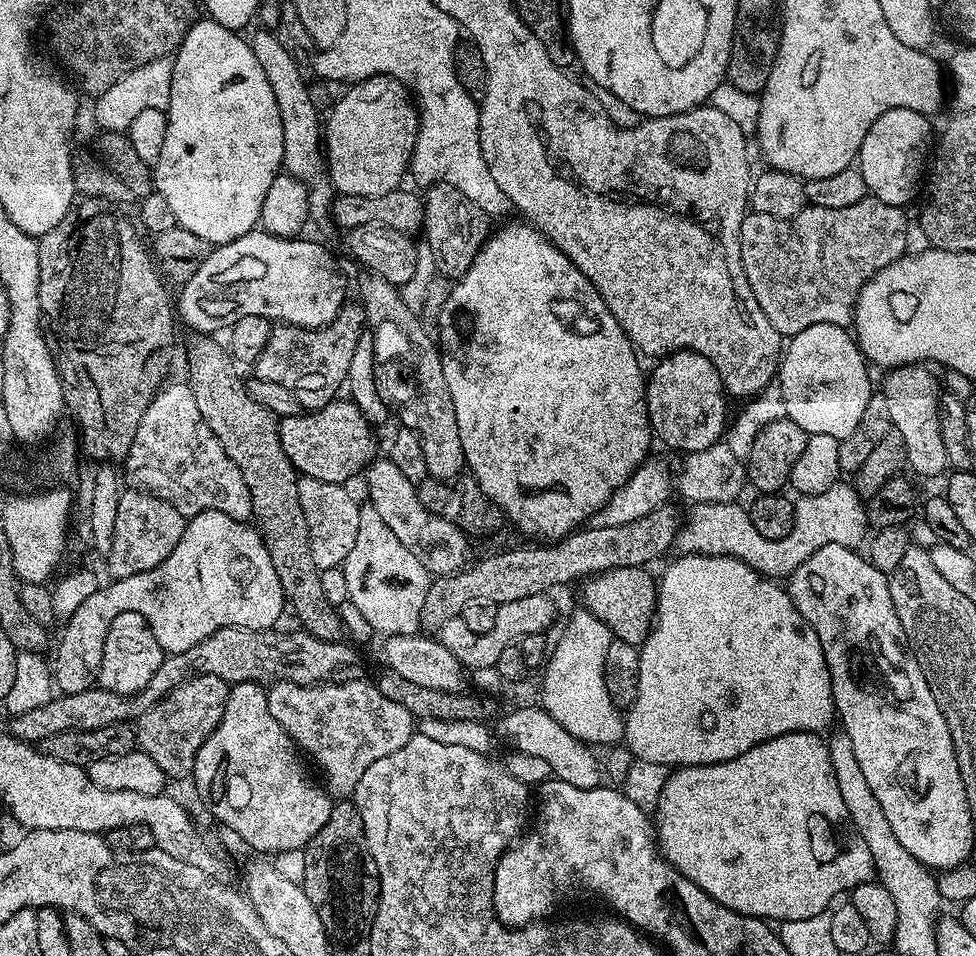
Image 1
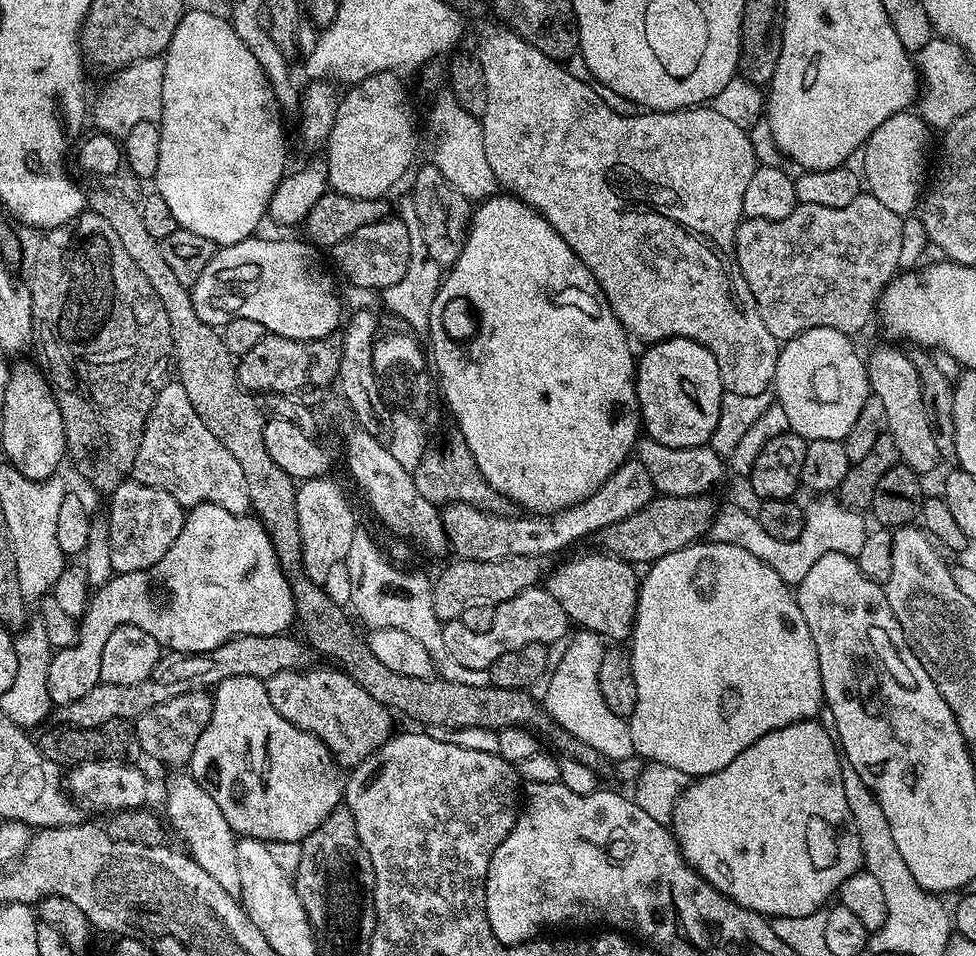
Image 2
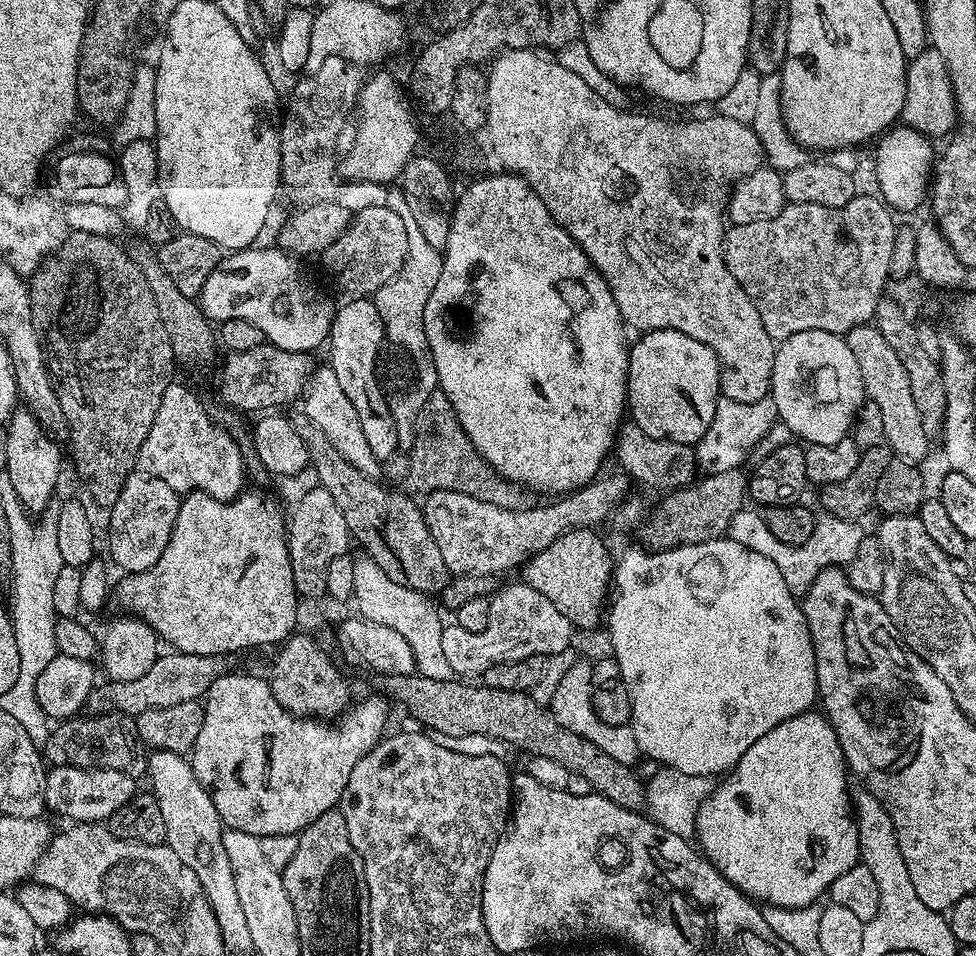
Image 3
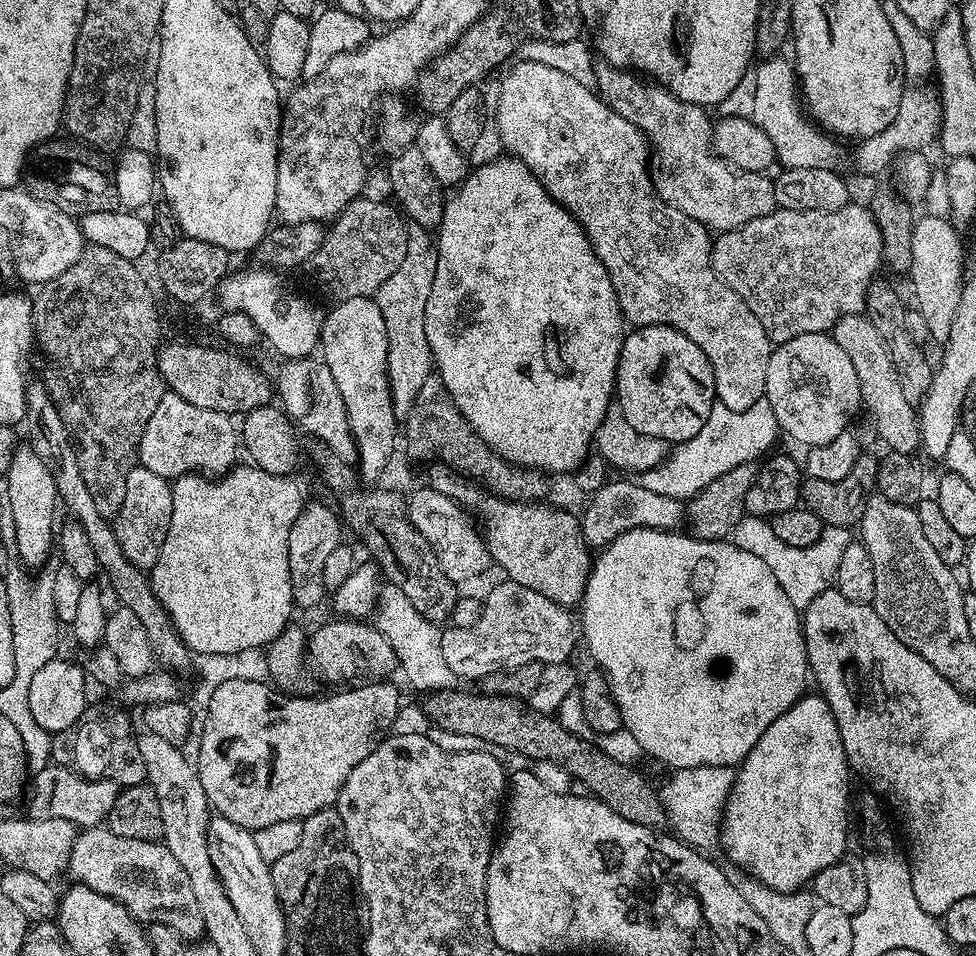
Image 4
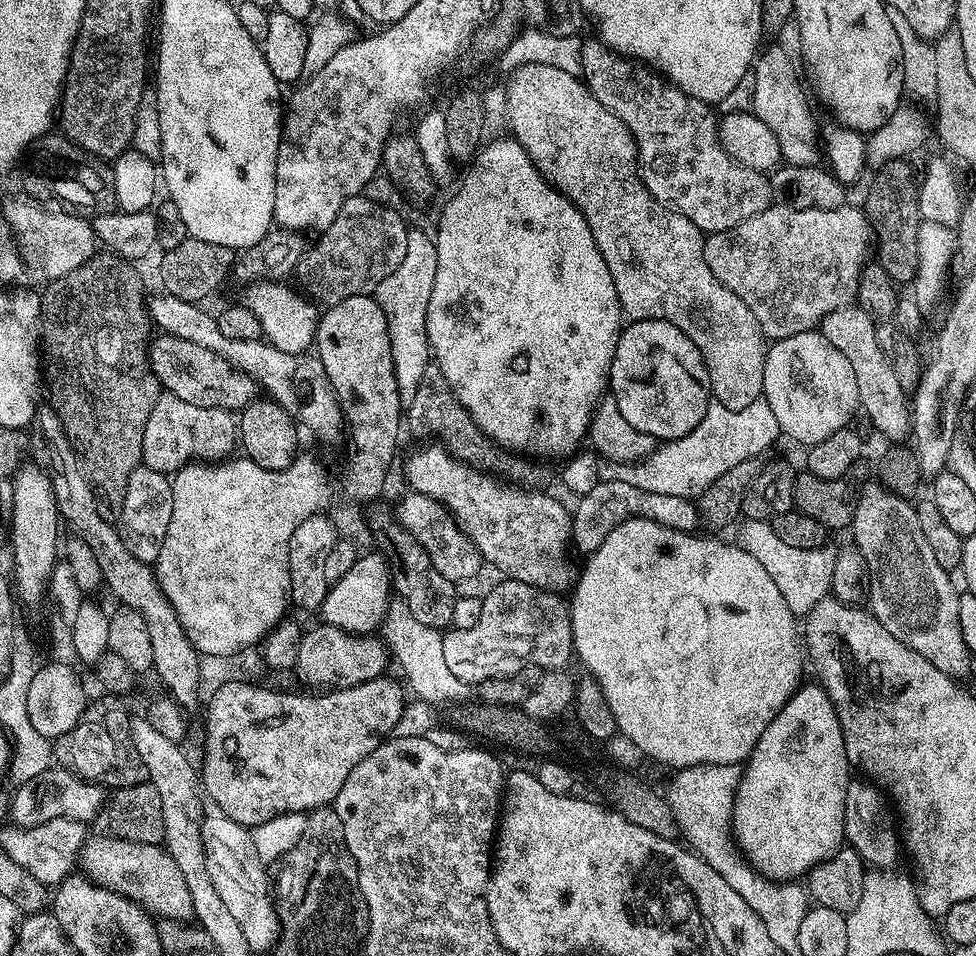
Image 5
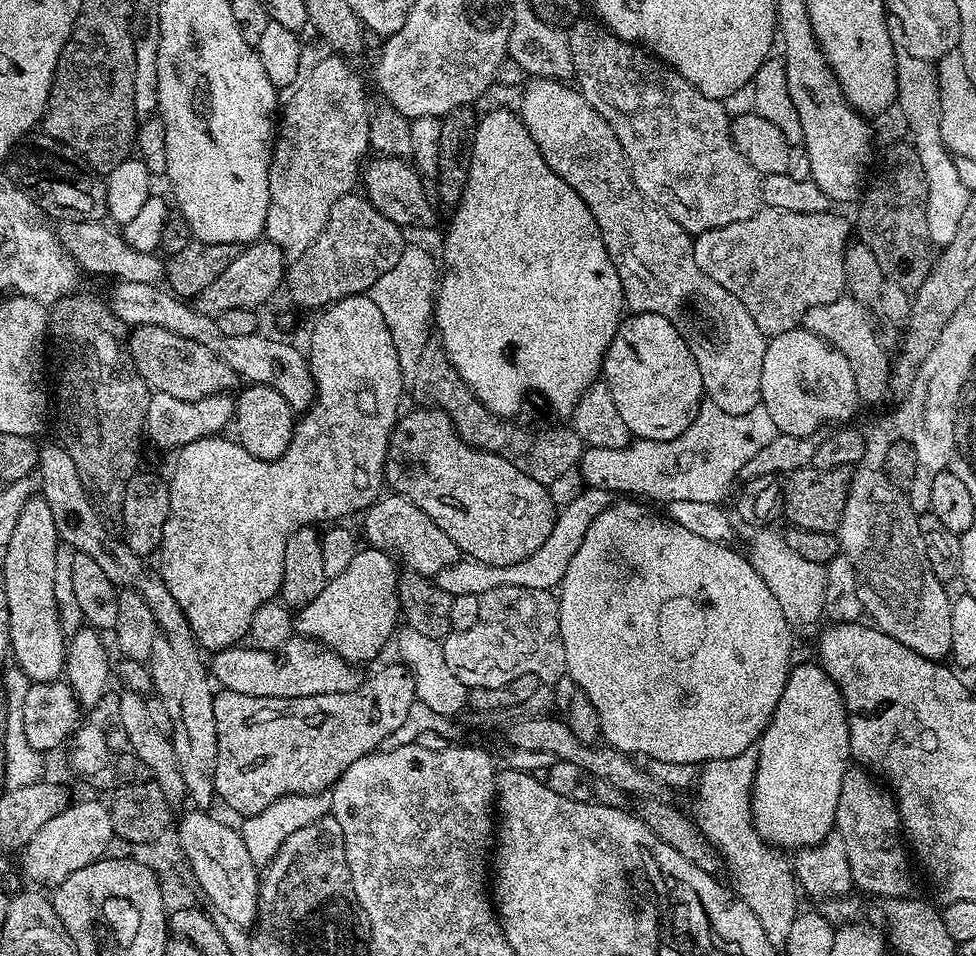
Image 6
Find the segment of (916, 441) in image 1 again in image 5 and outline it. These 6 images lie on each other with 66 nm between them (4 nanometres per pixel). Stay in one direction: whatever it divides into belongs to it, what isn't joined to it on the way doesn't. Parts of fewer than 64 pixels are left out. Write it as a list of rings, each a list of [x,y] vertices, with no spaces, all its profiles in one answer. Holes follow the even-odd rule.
[[[859,306],[839,308],[826,314],[820,320],[818,330],[838,350],[838,354],[846,357],[846,362],[854,370],[854,382],[858,382],[859,411],[868,415],[868,420],[885,436],[888,442],[904,442],[910,436],[910,400],[898,386],[898,378],[894,375],[889,353],[880,345],[876,337],[878,325],[869,312]]]

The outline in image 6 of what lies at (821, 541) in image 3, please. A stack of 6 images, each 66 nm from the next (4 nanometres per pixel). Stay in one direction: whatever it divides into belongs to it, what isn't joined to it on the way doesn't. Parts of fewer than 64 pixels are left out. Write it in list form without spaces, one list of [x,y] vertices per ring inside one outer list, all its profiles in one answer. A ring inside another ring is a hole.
[[[768,526],[761,527],[760,532],[752,540],[750,559],[753,566],[762,574],[766,586],[770,586],[770,594],[778,598],[778,606],[782,606],[782,614],[786,614],[789,624],[812,624],[823,617],[824,595],[826,594],[827,570],[825,565],[809,562],[790,550],[787,539],[780,536]]]

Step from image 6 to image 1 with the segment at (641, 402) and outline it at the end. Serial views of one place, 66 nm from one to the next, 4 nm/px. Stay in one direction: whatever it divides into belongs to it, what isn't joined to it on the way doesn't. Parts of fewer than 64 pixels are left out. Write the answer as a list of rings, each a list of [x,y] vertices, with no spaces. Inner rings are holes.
[[[672,352],[657,359],[655,364],[656,369],[646,380],[648,423],[655,439],[677,448],[680,454],[701,452],[721,443],[730,420],[730,400],[710,358],[702,358],[702,354],[697,352]]]

